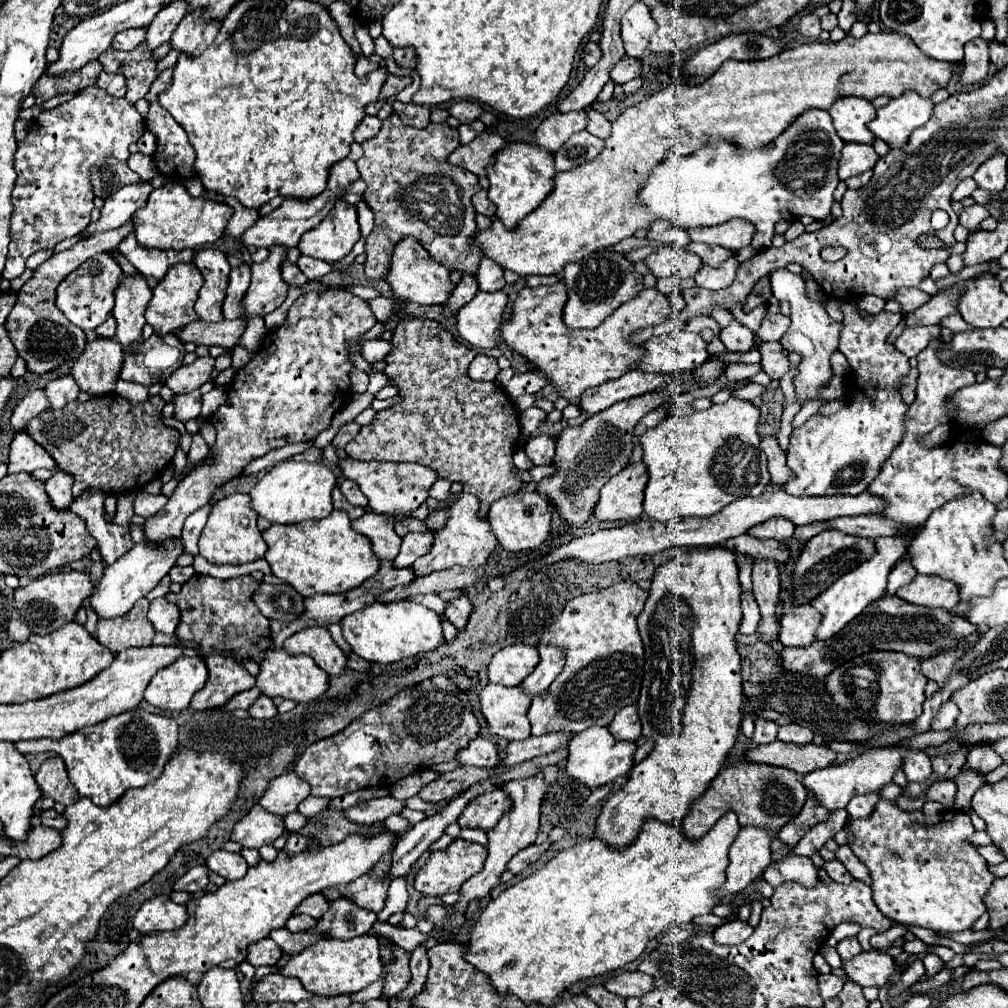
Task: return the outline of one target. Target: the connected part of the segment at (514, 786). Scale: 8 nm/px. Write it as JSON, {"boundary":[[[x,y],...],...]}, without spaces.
{"boundary":[[[549,766],[543,768],[541,774],[537,774],[535,778],[527,778],[527,780],[513,780],[503,784],[503,790],[509,794],[513,806],[511,810],[499,820],[499,824],[489,830],[487,834],[487,848],[489,848],[489,856],[485,860],[485,866],[479,874],[471,876],[459,890],[459,900],[453,906],[457,914],[465,914],[467,906],[471,900],[475,898],[483,898],[485,894],[489,894],[489,890],[493,890],[499,882],[501,882],[501,874],[507,870],[507,862],[521,850],[525,850],[527,846],[535,844],[537,832],[539,832],[539,806],[541,806],[541,798],[545,796],[547,788],[557,780],[557,766]]]}

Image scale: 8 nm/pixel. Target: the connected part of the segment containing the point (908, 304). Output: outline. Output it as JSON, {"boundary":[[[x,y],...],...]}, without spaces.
{"boundary":[[[903,288],[897,296],[895,296],[897,302],[901,302],[903,306],[903,312],[913,312],[917,310],[921,304],[925,304],[929,300],[929,294],[927,292],[921,292],[919,288]]]}

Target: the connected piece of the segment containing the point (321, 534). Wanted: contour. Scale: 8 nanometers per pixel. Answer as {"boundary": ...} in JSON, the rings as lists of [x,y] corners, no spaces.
{"boundary":[[[333,510],[323,520],[311,520],[289,526],[271,526],[263,534],[267,542],[265,560],[271,566],[273,576],[285,580],[303,598],[313,594],[337,594],[347,592],[363,584],[379,570],[379,558],[373,554],[367,536],[353,532],[351,520],[345,512]]]}

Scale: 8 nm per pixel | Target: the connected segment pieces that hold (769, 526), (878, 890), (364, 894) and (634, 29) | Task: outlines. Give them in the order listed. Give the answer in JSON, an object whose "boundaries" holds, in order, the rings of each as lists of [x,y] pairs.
{"boundaries":[[[[773,518],[773,520],[767,520],[767,522],[761,522],[753,528],[749,528],[749,536],[757,538],[757,540],[787,540],[793,536],[793,530],[795,530],[795,524],[789,522],[789,520],[783,520],[783,518]]],[[[879,800],[875,812],[869,818],[851,820],[849,830],[853,834],[851,850],[865,862],[871,872],[873,900],[889,920],[921,926],[927,930],[959,932],[969,930],[973,922],[985,912],[983,896],[993,884],[995,876],[987,870],[987,862],[981,858],[977,848],[967,842],[967,836],[975,832],[969,814],[945,810],[937,818],[929,820],[929,816],[923,816],[919,810],[903,812],[891,800]]],[[[393,848],[365,876],[361,876],[349,884],[341,884],[337,888],[327,888],[321,894],[327,898],[327,902],[333,902],[337,898],[349,898],[359,908],[371,910],[375,914],[381,912],[385,906],[387,888],[389,888],[385,878],[387,878],[387,870],[391,864],[391,854],[393,854]]],[[[643,2],[633,4],[621,20],[621,38],[627,56],[643,58],[649,52],[649,40],[655,34],[655,20],[649,14],[649,8]]]]}

